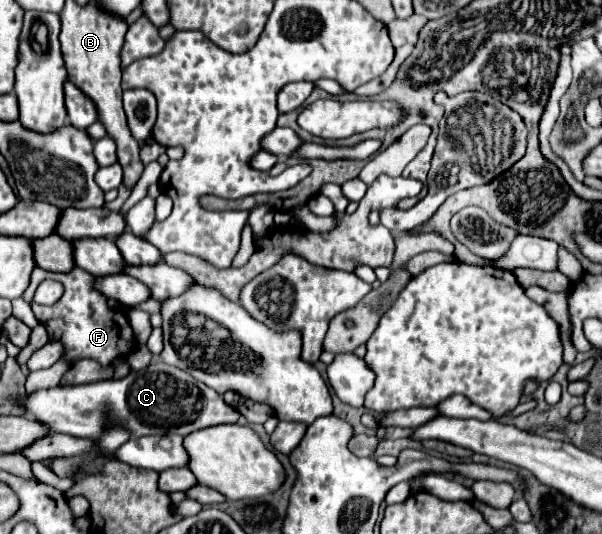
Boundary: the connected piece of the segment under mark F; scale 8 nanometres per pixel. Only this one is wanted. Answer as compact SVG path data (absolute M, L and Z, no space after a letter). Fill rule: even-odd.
M36 266L34 272L32 272L30 286L22 294L22 298L32 304L34 316L38 318L40 324L44 324L48 320L60 320L62 322L62 328L64 328L64 334L60 338L60 342L64 344L62 362L66 362L68 366L74 366L78 360L84 360L84 358L96 360L104 368L112 366L112 362L116 358L124 358L126 354L130 354L136 348L136 342L138 342L132 326L120 326L116 322L116 318L114 318L116 310L112 310L108 306L108 298L100 290L94 288L94 282L96 282L96 278L90 272L84 272L82 268L72 268L66 274L56 274L56 272L48 272L48 270ZM46 278L62 282L64 296L56 304L52 304L52 306L32 304L32 296L36 292L38 284L42 280L46 280Z

